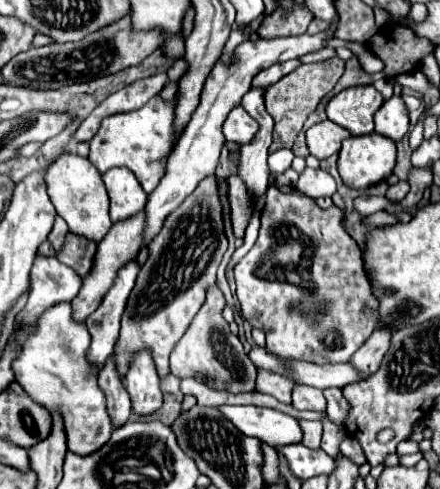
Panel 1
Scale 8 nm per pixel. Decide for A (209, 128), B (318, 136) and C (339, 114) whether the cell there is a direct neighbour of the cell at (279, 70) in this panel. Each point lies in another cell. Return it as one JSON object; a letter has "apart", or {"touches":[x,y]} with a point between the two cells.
{"A":{"touches":[268,67]},"B":"apart","C":"apart"}

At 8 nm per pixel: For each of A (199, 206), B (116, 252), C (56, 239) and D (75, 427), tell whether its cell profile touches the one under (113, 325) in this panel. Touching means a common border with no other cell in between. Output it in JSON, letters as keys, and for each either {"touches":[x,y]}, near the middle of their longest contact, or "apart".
{"A":{"touches":[125,308]},"B":{"touches":[109,288]},"C":"apart","D":{"touches":[89,346]}}

